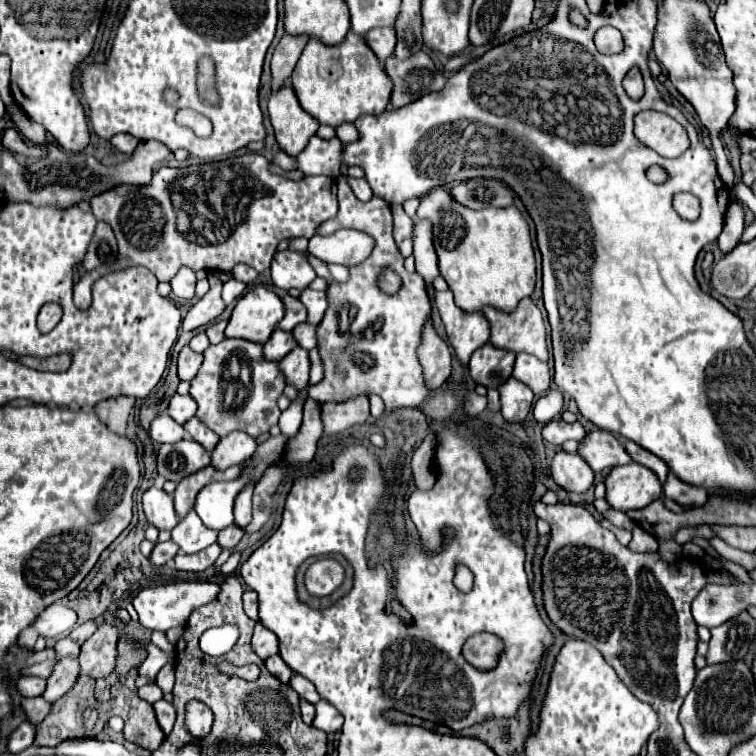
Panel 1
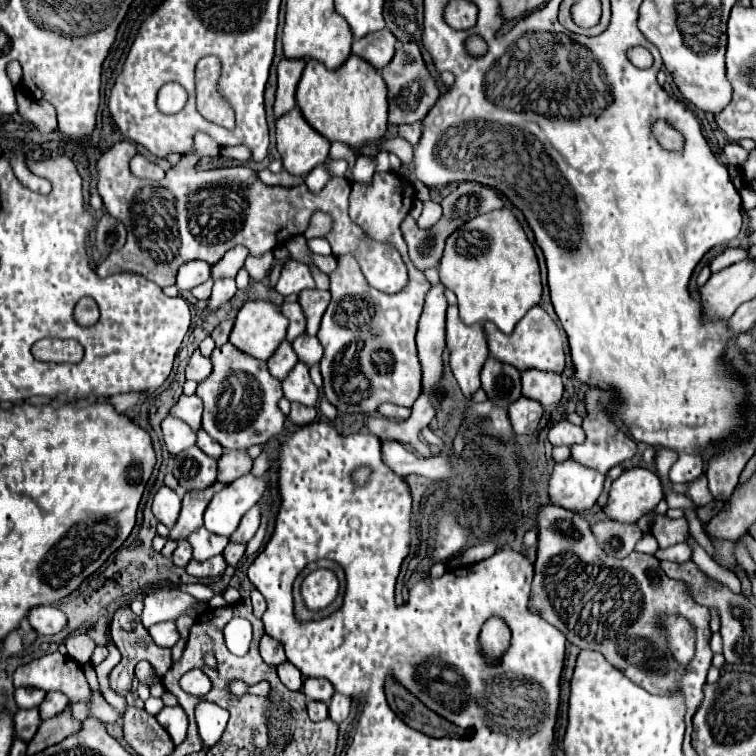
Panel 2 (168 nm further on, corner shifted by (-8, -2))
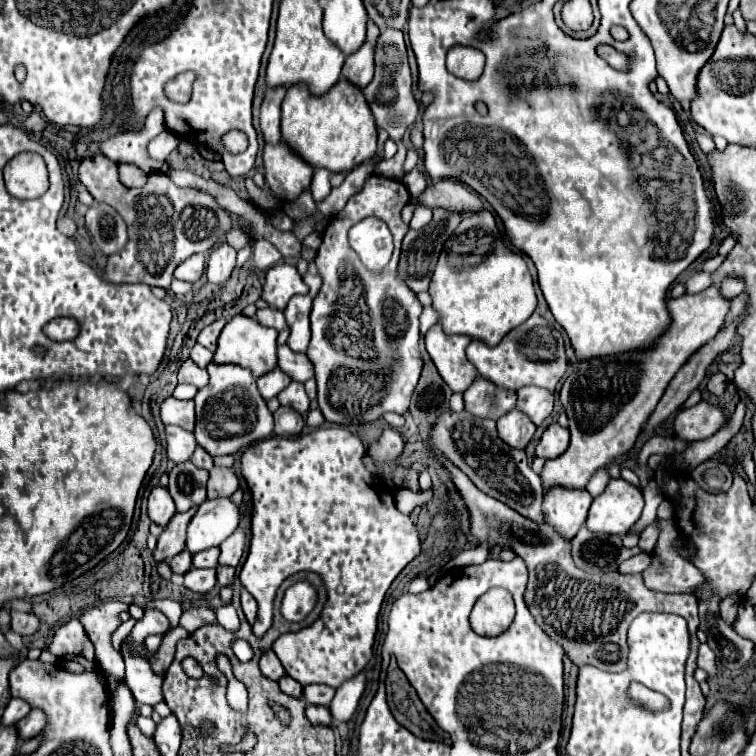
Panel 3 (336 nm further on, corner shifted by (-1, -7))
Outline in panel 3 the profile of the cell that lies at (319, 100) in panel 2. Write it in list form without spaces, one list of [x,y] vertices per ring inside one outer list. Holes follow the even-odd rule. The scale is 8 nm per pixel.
[[[340,80],[330,92],[324,96],[312,96],[306,86],[290,86],[286,90],[286,98],[282,102],[282,120],[280,120],[282,142],[290,146],[294,154],[298,154],[312,168],[326,168],[330,172],[350,172],[362,162],[370,160],[376,154],[376,124],[374,116],[362,96],[360,88],[352,88],[346,80]]]

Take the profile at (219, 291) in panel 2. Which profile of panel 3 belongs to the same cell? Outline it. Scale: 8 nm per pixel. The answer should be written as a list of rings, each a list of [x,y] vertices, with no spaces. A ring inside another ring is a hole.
[[[224,242],[208,256],[208,268],[206,268],[208,282],[222,284],[224,280],[228,280],[234,266],[236,266],[236,250]]]

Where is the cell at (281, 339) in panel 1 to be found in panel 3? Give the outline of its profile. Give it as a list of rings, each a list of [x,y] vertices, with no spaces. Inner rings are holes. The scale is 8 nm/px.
[[[280,368],[268,372],[268,376],[264,378],[258,378],[258,390],[260,390],[260,396],[268,402],[270,398],[278,396],[286,386],[290,384],[288,376],[284,376],[284,372],[280,372]]]

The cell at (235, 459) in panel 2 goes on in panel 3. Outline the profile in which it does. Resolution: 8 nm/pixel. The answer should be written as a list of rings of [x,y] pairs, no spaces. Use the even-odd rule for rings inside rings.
[[[212,468],[208,482],[208,498],[232,496],[238,490],[238,478],[232,468]]]

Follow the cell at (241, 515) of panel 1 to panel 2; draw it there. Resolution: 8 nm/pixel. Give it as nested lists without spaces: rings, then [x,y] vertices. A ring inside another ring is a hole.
[[[253,505],[241,519],[235,535],[231,535],[229,539],[231,541],[239,541],[239,543],[249,543],[249,539],[255,535],[257,527],[259,527],[259,517],[261,517],[261,511],[259,511],[259,505]]]

